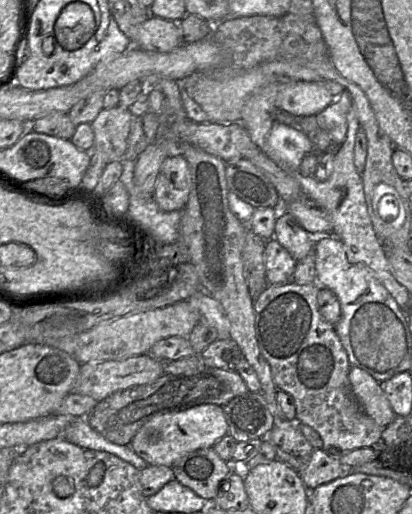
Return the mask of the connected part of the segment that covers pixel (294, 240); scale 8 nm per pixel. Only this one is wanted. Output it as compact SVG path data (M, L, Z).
M279 212L274 229L276 239L298 262L315 248L315 237L310 235L289 212Z

